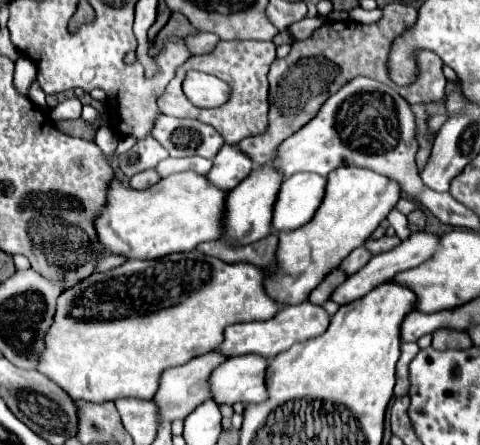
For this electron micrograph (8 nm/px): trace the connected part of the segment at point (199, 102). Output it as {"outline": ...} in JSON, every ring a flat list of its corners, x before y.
{"outline":[[188,72,184,80,184,94,198,108,216,108,228,100,230,88,228,84,210,74]]}

